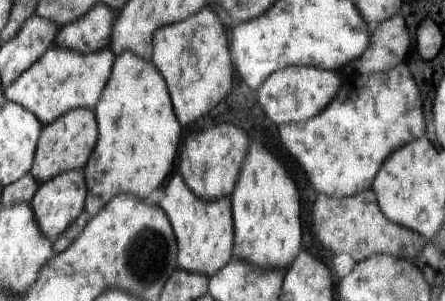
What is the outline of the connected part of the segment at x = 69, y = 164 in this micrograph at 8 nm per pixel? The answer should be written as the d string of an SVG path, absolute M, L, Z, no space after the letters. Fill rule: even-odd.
M76 108L61 115L56 122L44 127L41 131L40 141L37 142L34 152L33 164L29 173L38 185L47 182L58 174L76 170L81 171L88 165L93 151L99 141L99 127L96 113L86 108Z

